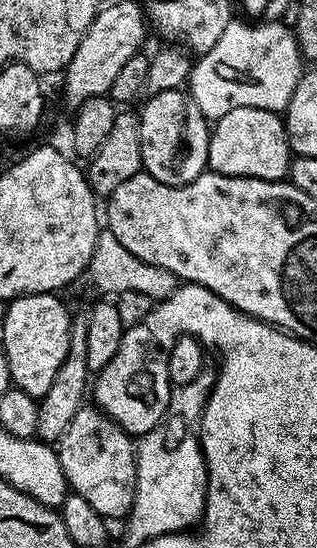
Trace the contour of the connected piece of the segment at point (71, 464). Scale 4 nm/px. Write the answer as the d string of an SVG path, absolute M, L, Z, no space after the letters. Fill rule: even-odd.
M85 405L74 413L74 421L66 425L66 433L58 441L58 454L71 494L83 497L90 509L108 521L123 520L132 510L136 492L134 439L98 406Z

